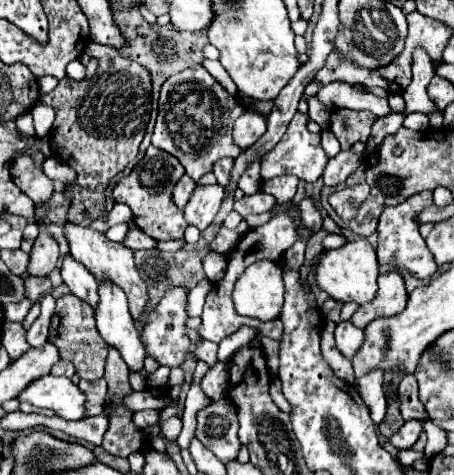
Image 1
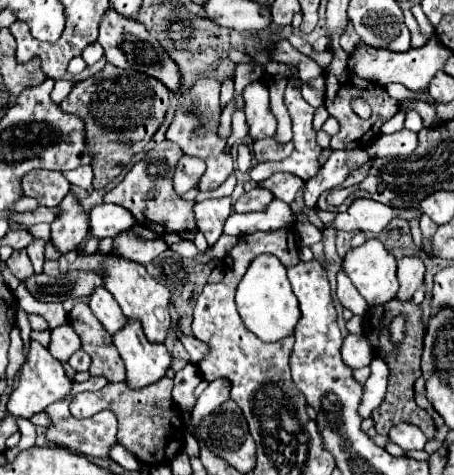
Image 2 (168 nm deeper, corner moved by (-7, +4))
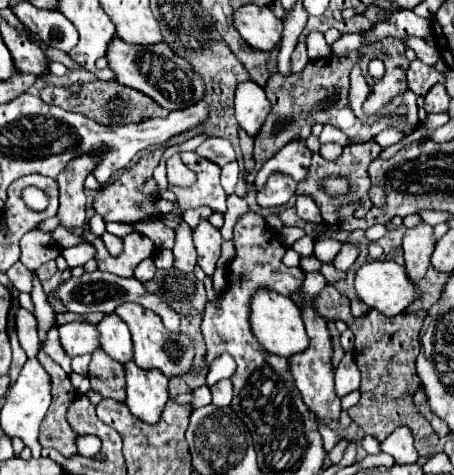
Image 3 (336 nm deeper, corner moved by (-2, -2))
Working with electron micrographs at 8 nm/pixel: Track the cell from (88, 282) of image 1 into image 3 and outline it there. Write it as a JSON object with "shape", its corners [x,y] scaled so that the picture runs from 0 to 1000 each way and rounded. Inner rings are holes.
{"shape":[[[242,659],[233,663],[220,680],[216,680],[216,697],[220,697],[220,722],[225,735],[256,756],[260,764],[286,764],[295,752],[295,735],[286,722],[286,697],[278,688],[278,680],[256,663]]]}

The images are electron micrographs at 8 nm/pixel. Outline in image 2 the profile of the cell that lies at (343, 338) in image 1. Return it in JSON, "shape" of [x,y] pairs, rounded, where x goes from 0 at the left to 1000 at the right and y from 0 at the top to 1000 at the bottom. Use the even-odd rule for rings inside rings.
{"shape":[[[769,701],[756,714],[756,731],[751,731],[751,747],[756,760],[773,773],[773,777],[791,777],[813,768],[813,760],[822,756],[822,735],[817,726],[808,726],[808,714],[800,709],[800,701]]]}

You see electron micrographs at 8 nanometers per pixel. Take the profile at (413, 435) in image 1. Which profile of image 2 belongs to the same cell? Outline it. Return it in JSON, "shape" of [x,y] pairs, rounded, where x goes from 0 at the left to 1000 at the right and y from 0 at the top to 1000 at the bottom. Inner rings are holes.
{"shape":[[[879,891],[857,907],[857,924],[874,933],[883,945],[905,949],[905,945],[932,945],[941,933],[941,920],[932,920],[932,907],[905,891]]]}

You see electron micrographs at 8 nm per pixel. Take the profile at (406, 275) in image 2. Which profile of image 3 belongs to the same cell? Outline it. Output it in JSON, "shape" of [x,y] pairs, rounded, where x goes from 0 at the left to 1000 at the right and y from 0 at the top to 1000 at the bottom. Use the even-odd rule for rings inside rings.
{"shape":[[[921,469],[916,478],[899,482],[885,503],[890,524],[890,562],[907,592],[925,592],[947,562],[947,537],[956,528],[956,478],[943,469]]]}

